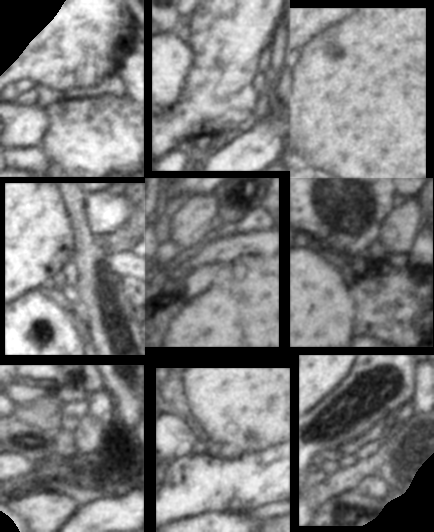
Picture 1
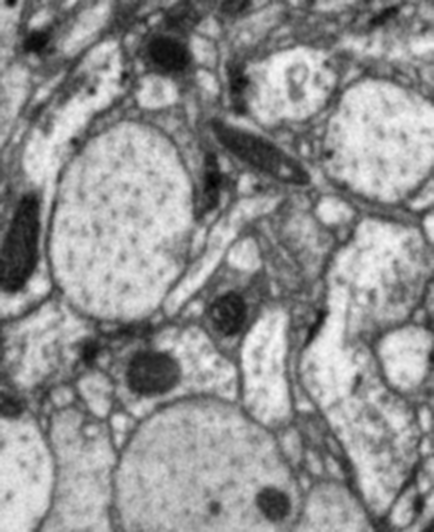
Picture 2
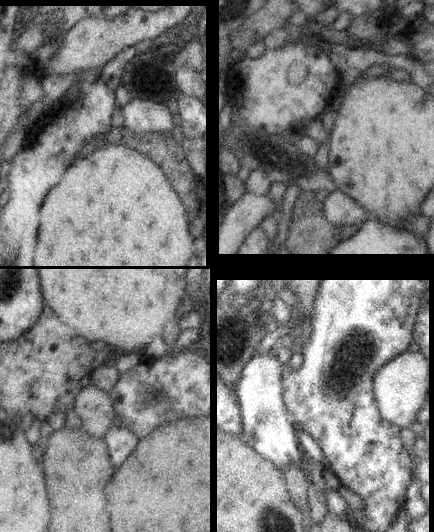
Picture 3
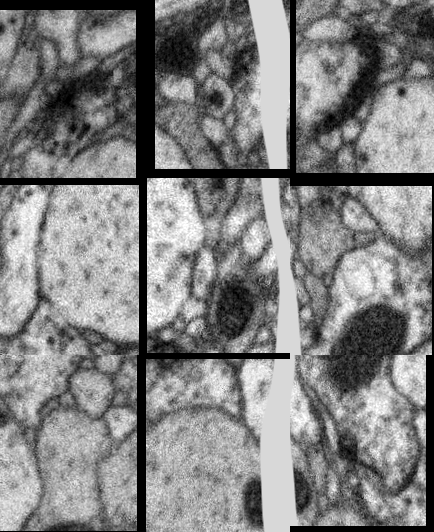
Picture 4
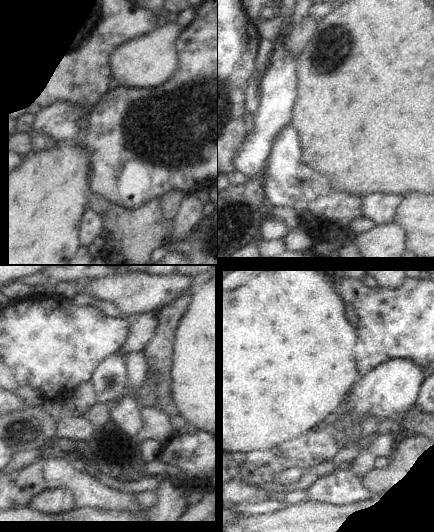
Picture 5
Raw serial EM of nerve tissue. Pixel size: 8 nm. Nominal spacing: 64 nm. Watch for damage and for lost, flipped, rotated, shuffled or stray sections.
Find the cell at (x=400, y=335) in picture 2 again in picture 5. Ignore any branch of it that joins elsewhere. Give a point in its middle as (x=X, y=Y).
(x=148, y=59)

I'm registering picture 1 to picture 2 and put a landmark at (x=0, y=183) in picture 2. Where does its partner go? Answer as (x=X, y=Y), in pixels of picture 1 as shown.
(x=333, y=460)

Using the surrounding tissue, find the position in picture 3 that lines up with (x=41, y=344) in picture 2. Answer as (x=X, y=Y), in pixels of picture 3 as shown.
(x=37, y=361)

